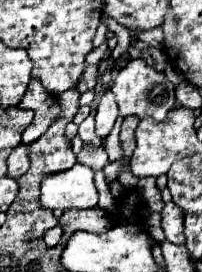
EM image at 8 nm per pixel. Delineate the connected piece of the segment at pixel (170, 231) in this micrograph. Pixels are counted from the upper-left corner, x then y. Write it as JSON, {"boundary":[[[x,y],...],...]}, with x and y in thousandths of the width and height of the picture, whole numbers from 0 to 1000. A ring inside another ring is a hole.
{"boundary":[[[822,746],[802,768],[802,842],[822,879],[861,901],[911,901],[911,783],[861,746]]]}

